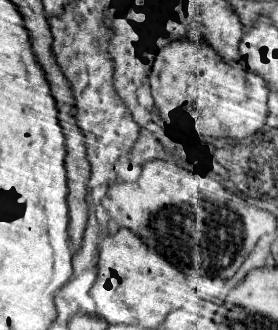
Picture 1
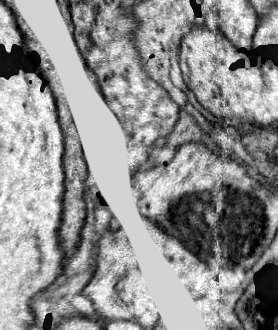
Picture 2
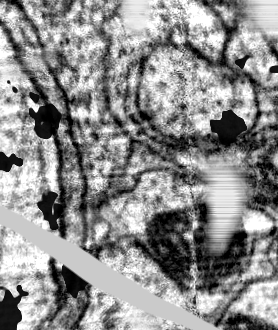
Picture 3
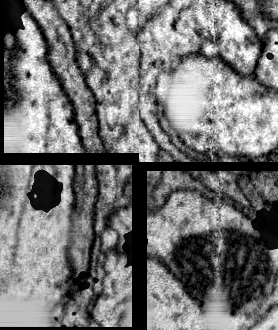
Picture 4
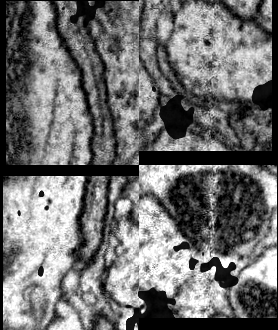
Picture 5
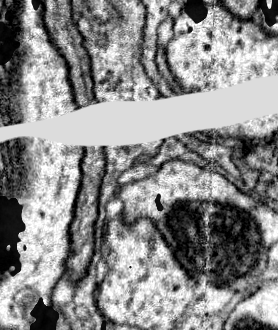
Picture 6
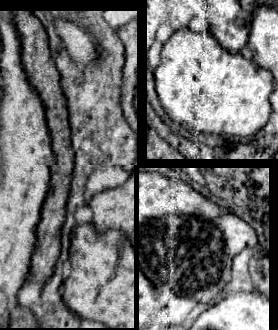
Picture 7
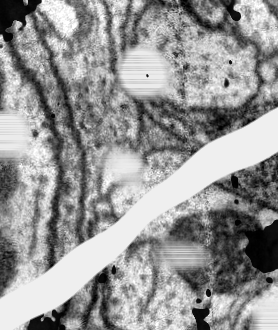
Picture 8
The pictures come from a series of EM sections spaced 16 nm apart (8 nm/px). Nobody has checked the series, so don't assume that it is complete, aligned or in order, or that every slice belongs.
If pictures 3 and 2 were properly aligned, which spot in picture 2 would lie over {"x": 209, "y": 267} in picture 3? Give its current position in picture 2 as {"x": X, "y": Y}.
{"x": 232, "y": 247}

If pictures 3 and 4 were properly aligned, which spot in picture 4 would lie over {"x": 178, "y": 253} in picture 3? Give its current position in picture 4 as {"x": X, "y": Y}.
{"x": 202, "y": 274}

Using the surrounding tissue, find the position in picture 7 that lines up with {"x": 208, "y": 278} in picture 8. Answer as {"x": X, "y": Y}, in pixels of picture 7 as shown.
{"x": 168, "y": 280}

